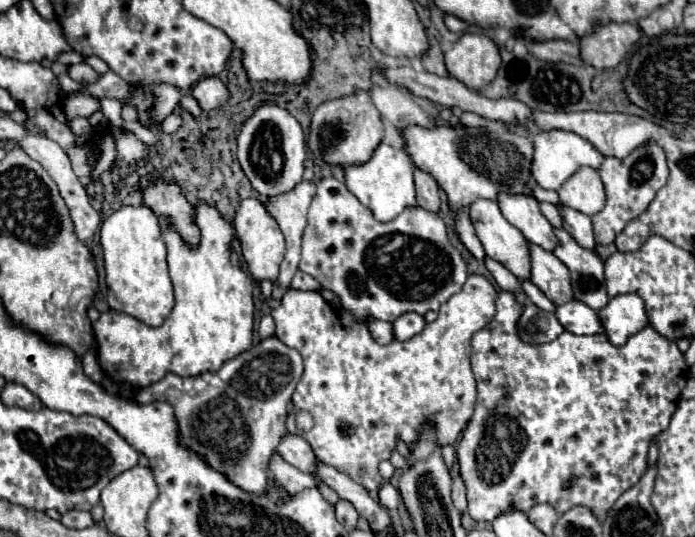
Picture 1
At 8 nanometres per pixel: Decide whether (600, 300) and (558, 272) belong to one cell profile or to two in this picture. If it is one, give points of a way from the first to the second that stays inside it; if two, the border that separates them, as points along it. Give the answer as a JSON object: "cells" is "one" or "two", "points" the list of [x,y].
{"cells":"two","points":[[553,252],[569,268],[575,299]]}

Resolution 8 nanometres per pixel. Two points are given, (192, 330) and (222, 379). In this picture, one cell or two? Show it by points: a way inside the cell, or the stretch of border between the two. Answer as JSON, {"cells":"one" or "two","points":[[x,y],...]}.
{"cells":"two","points":[[173,374],[188,378],[200,376],[207,372],[217,372],[227,360],[232,360],[250,349]]}

